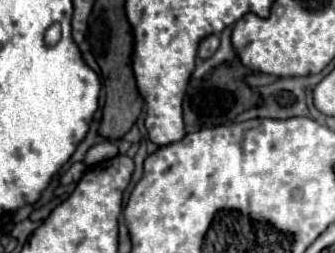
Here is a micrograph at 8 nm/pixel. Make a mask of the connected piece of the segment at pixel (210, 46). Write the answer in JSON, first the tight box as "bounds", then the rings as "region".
{"bounds":[198,35,220,59],"region":[[[208,35],[202,43],[200,43],[200,47],[198,47],[198,57],[200,59],[210,59],[214,53],[216,53],[216,49],[218,49],[218,45],[220,45],[220,39],[218,39],[218,35]]]}

